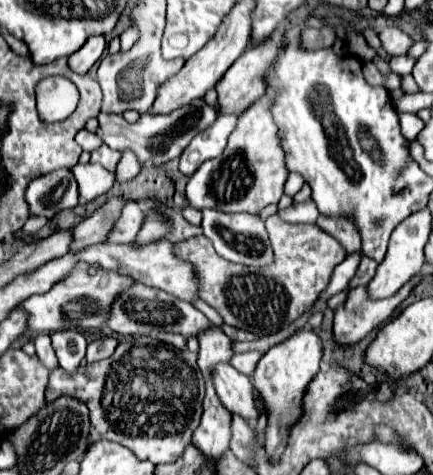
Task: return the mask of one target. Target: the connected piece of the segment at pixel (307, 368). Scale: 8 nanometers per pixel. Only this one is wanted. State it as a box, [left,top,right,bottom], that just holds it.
[254,329,322,459]

